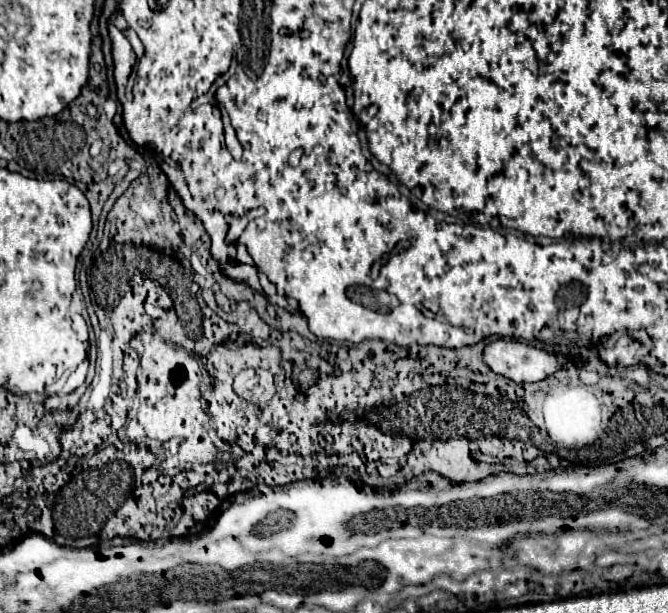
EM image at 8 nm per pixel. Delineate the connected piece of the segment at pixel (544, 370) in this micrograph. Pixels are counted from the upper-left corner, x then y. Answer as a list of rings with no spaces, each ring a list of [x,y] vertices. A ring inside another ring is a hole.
[[[496,340],[486,352],[486,364],[496,372],[514,382],[538,382],[550,374],[554,374],[566,358],[548,354],[534,346],[516,342],[516,340]]]

